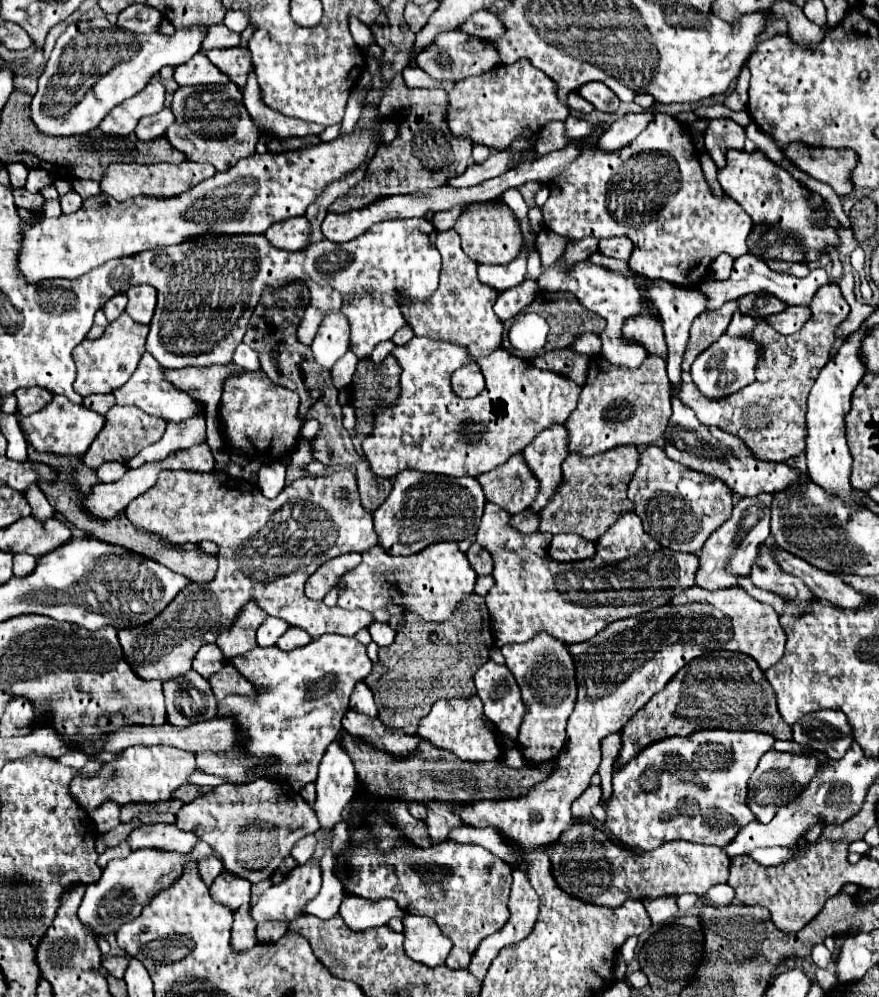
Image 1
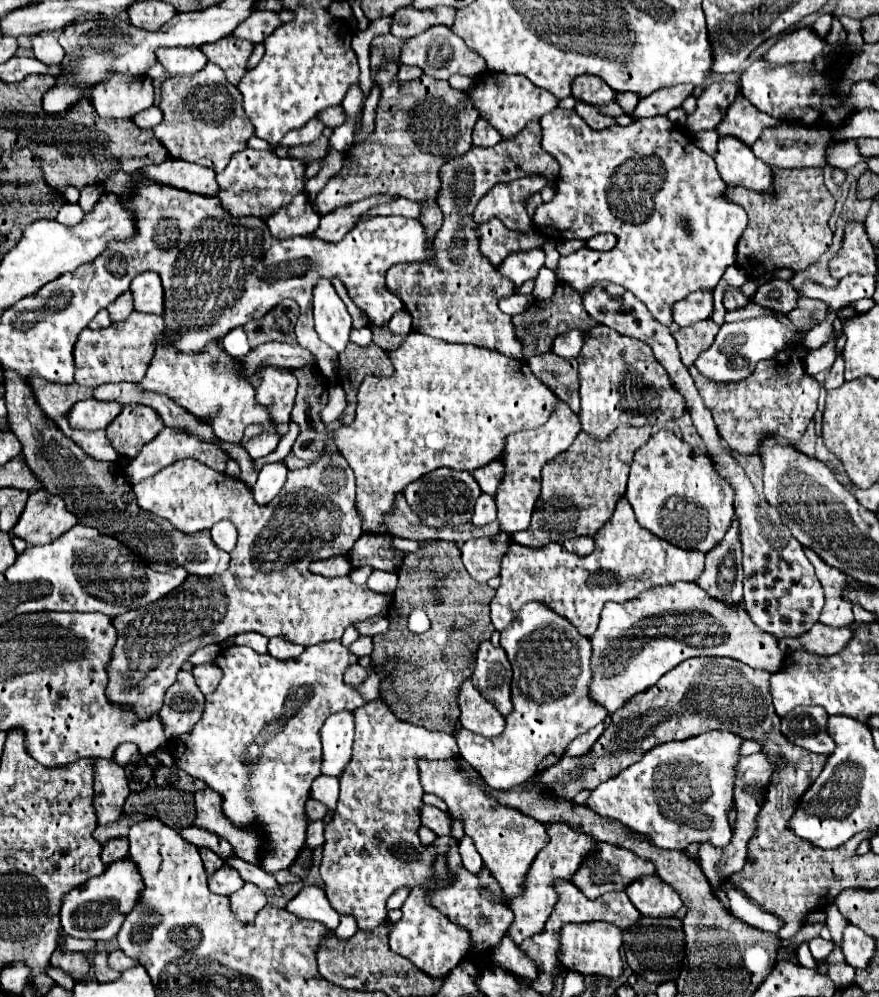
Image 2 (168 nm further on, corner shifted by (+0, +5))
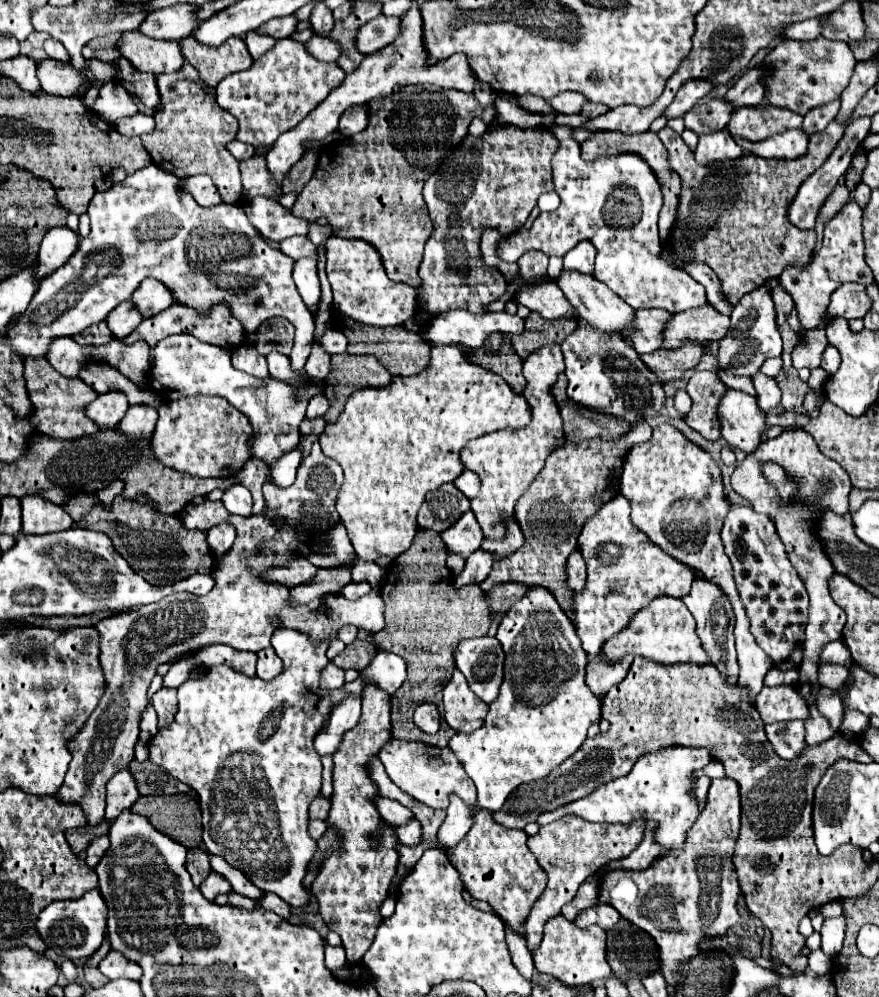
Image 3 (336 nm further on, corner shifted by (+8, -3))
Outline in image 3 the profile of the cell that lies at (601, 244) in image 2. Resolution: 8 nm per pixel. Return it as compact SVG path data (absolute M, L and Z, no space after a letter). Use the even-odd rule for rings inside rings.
M584 240L584 242L576 244L576 248L564 256L564 268L574 268L584 274L592 274L594 256L596 256L596 248L588 240Z

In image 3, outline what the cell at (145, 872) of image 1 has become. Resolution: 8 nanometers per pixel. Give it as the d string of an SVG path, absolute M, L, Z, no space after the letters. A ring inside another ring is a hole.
M98 890L86 892L86 896L78 900L60 900L54 904L48 904L38 920L36 920L36 932L42 936L48 950L54 950L56 954L66 956L68 960L86 960L90 958L100 946L106 936L106 904L102 900L102 894Z

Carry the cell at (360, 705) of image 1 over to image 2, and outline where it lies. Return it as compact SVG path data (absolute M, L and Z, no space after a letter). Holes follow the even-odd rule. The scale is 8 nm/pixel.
M354 664L344 672L344 682L350 686L360 686L366 680L366 676L368 676L368 670L362 668L360 664Z

